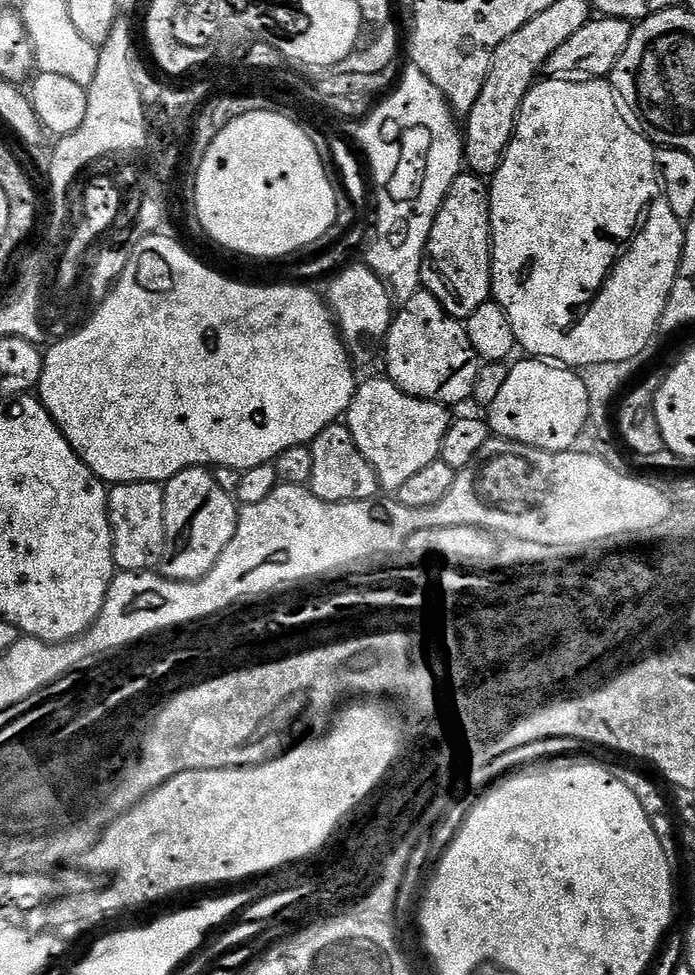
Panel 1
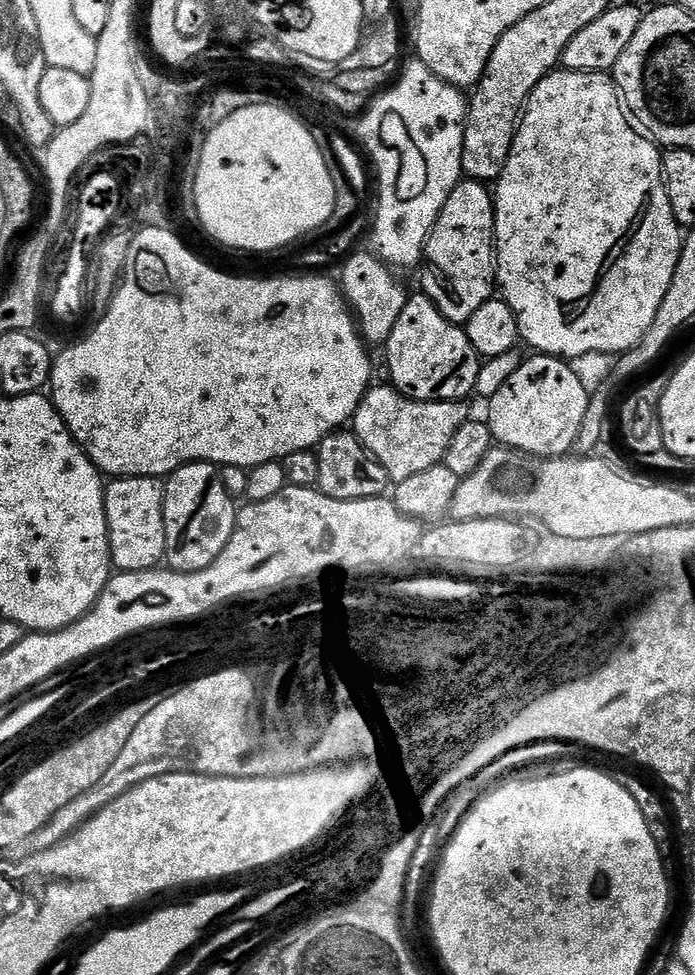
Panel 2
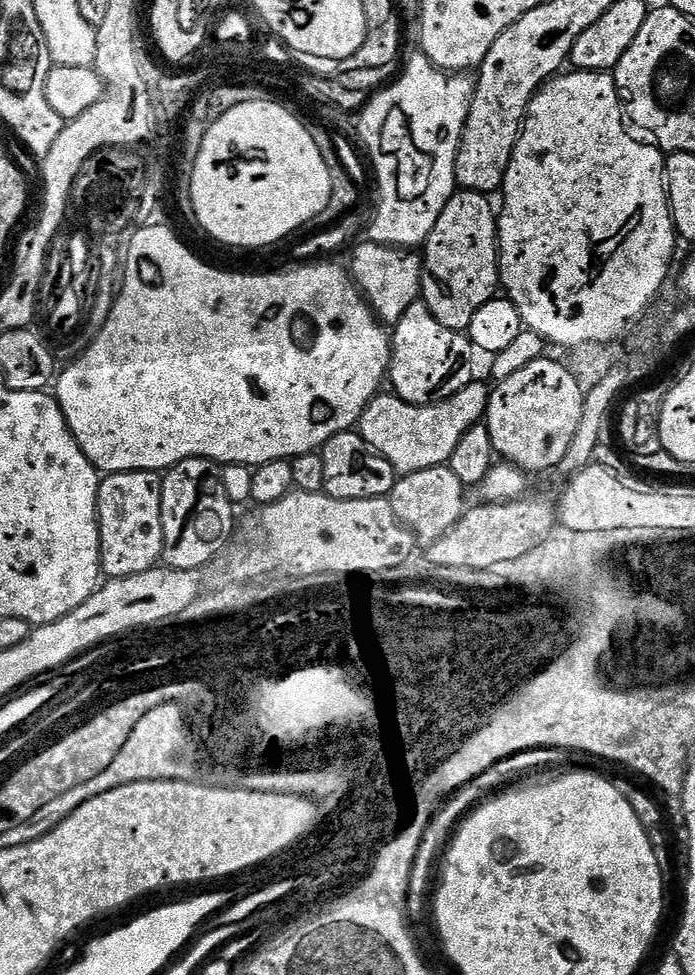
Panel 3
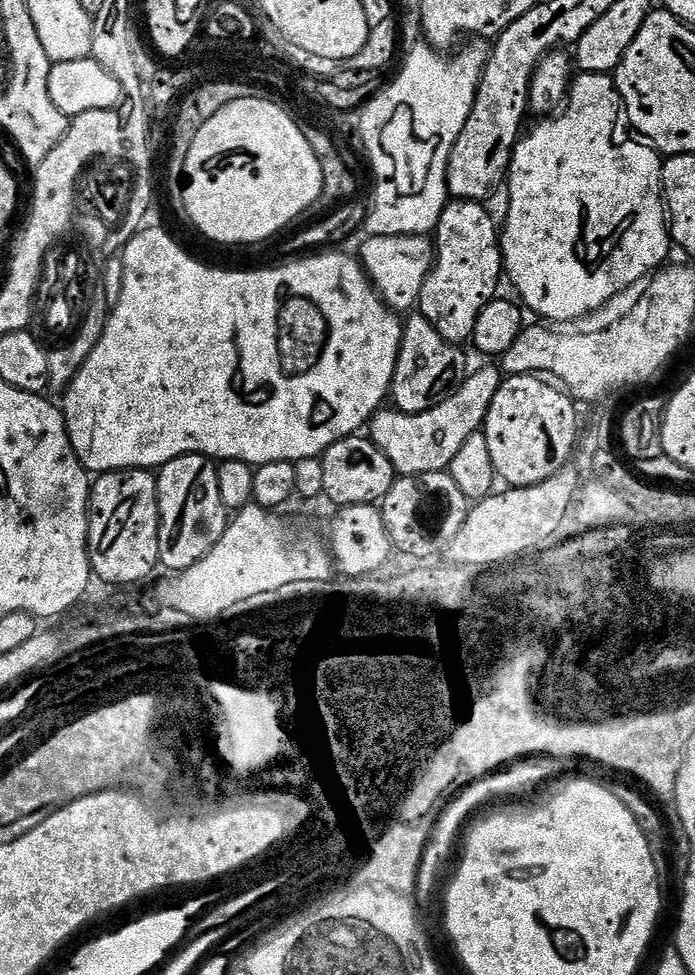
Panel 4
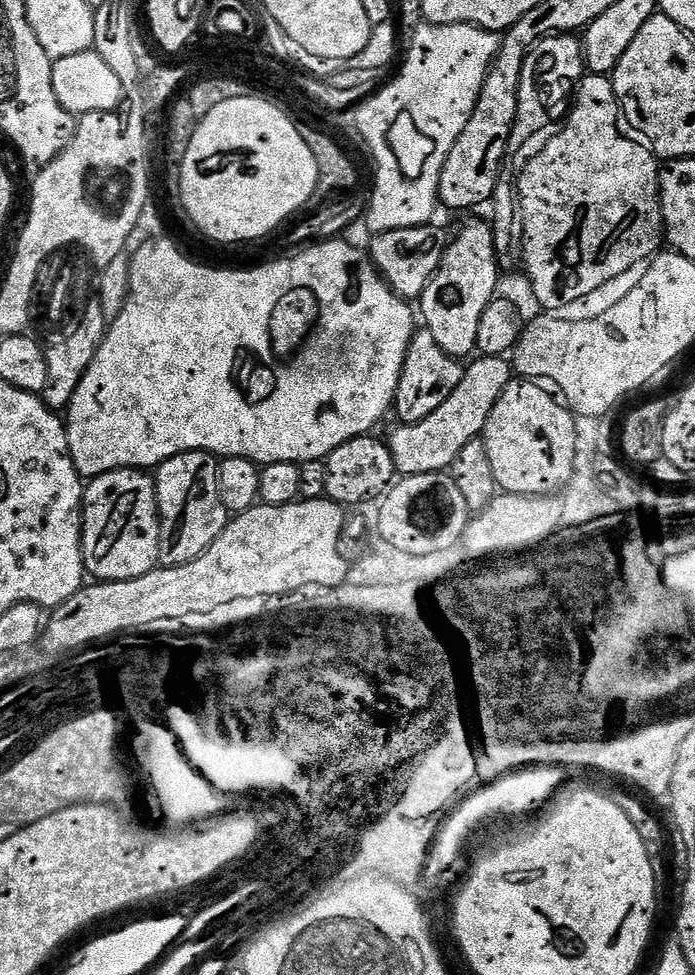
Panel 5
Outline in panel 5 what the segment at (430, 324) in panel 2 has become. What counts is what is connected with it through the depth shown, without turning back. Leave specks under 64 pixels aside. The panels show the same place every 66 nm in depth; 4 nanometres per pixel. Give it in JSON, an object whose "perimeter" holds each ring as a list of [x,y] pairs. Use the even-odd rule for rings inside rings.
{"perimeter":[[[426,330],[417,331],[406,352],[406,362],[402,366],[396,391],[394,416],[396,412],[397,421],[400,424],[413,424],[422,422],[422,418],[430,418],[430,414],[434,414],[434,410],[438,410],[438,406],[442,406],[442,402],[446,402],[446,398],[450,398],[450,394],[458,390],[463,377],[461,361],[446,354],[446,350],[442,350],[442,346],[434,342],[434,334]]]}

